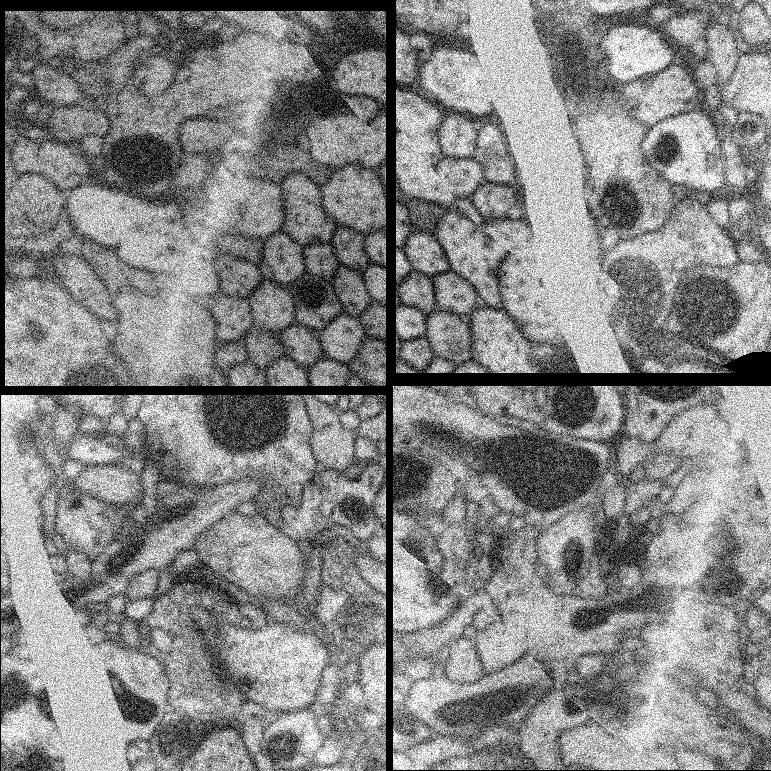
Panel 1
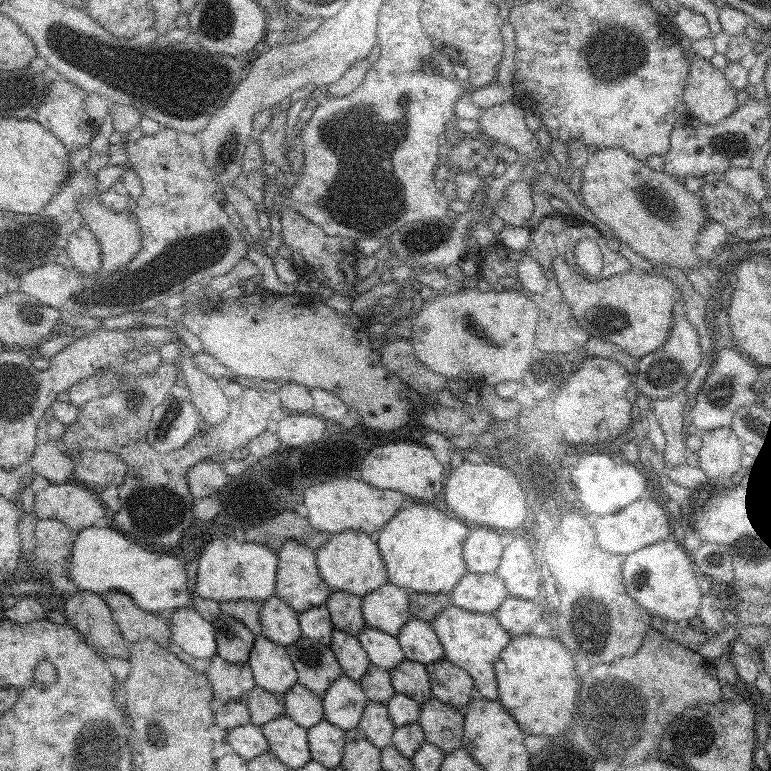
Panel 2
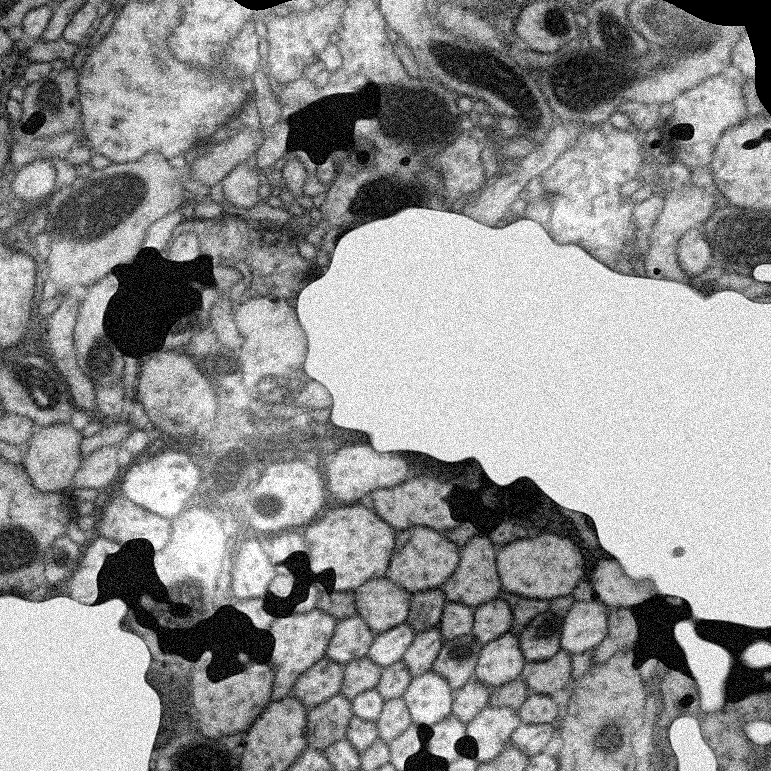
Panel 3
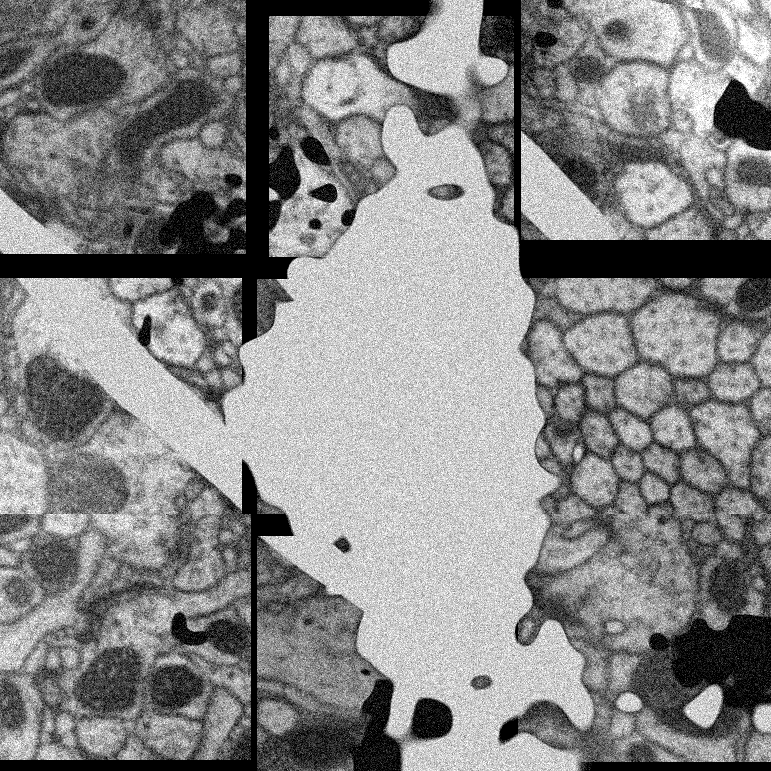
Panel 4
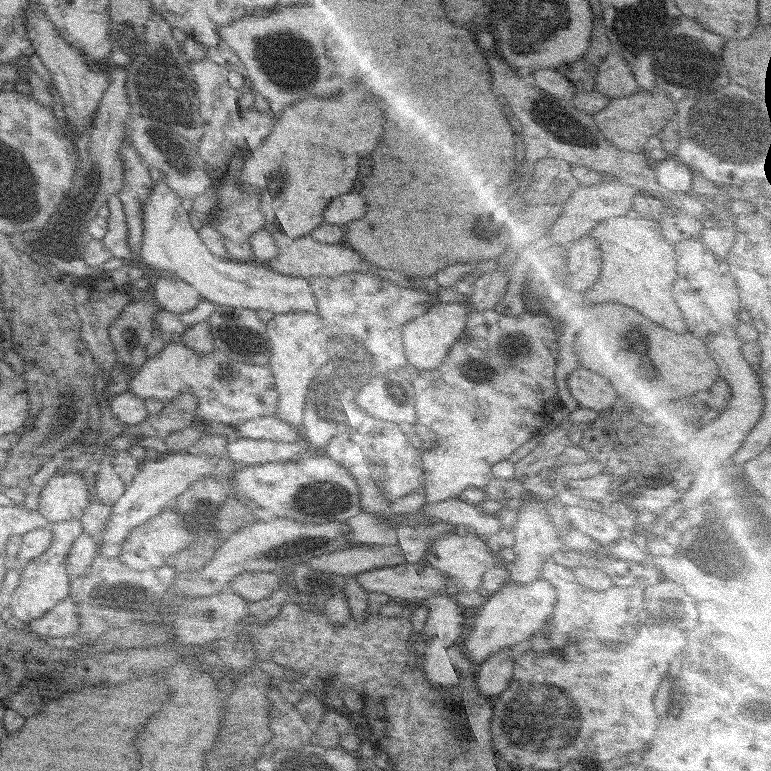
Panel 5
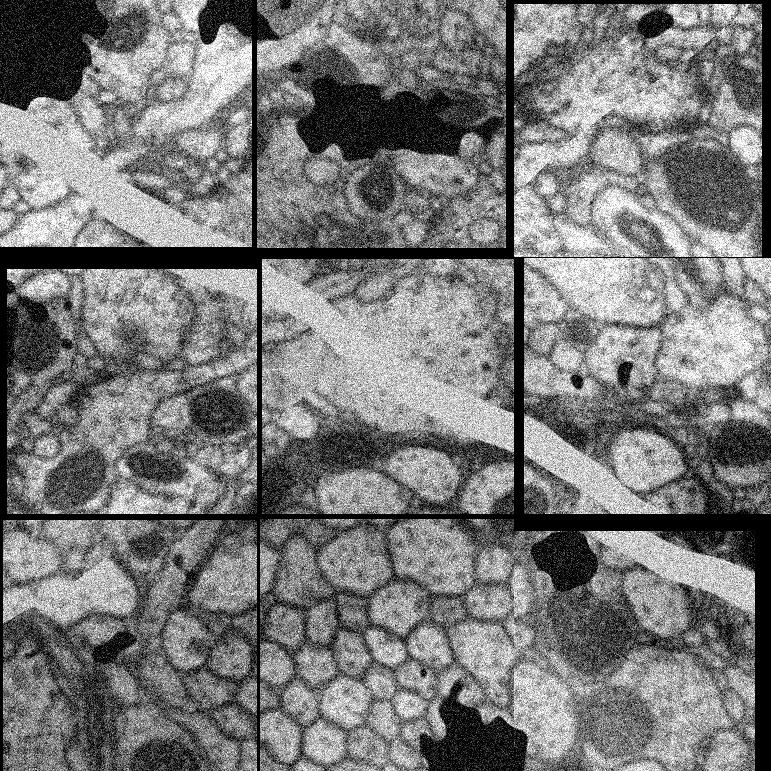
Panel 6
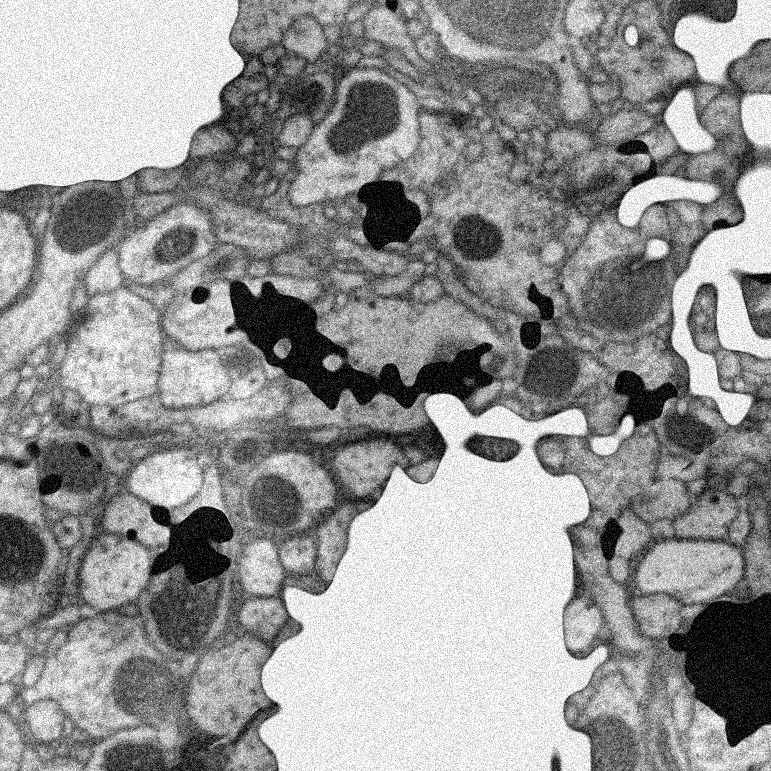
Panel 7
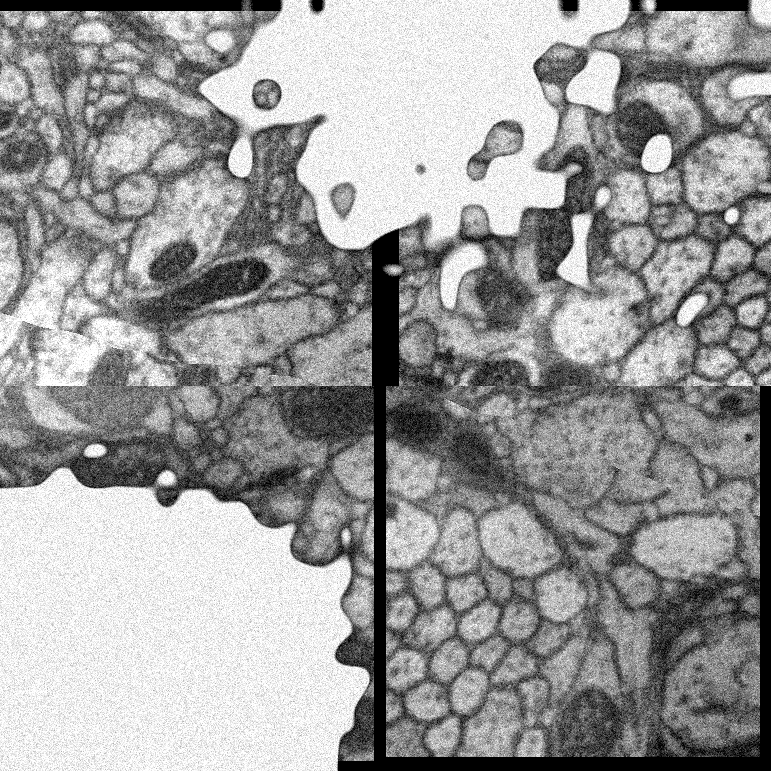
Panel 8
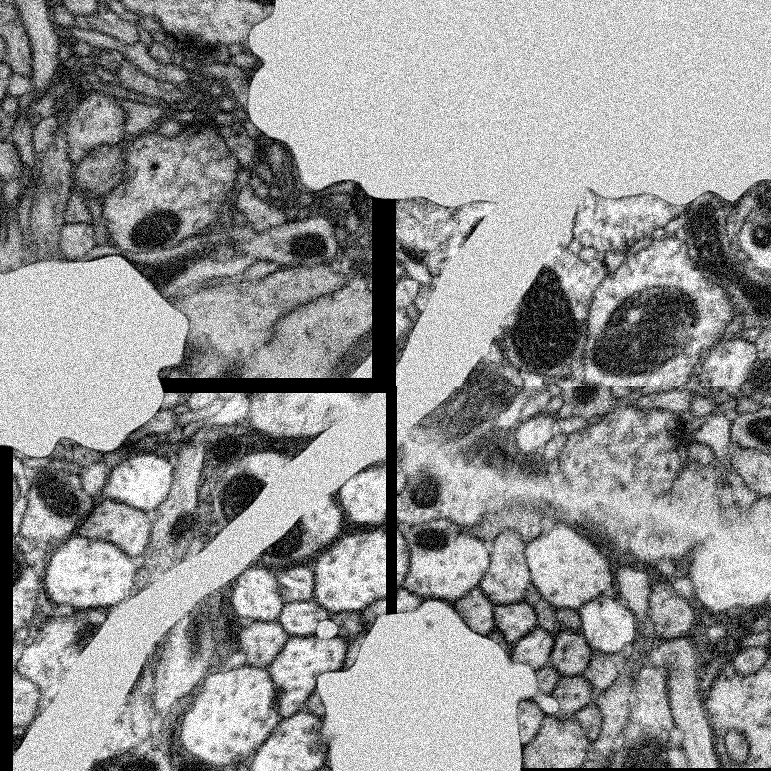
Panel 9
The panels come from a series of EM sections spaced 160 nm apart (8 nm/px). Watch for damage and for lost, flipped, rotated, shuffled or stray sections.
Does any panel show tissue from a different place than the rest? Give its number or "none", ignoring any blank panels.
5

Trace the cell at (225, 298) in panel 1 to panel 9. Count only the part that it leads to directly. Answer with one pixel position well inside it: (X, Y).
(600, 670)

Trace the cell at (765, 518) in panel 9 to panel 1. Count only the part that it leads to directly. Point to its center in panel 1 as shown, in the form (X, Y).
(62, 162)

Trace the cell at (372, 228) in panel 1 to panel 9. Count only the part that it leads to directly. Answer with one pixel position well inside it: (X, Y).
(444, 562)

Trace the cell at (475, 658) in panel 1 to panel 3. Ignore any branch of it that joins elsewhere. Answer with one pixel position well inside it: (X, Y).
(693, 255)

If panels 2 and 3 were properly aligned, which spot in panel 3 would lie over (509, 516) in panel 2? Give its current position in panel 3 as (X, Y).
(261, 516)

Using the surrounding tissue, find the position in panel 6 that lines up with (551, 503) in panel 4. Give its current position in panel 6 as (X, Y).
(299, 735)

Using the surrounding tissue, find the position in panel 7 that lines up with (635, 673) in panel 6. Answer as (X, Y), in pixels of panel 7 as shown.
(136, 643)

